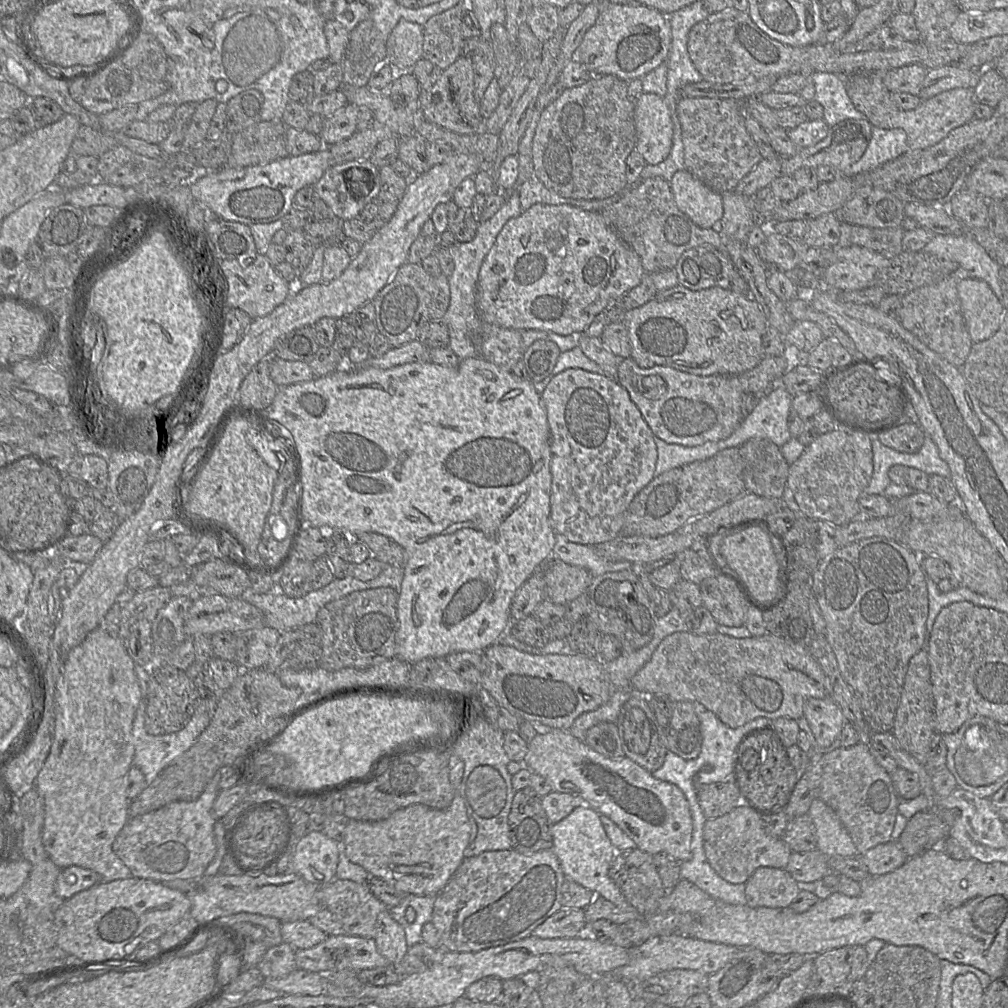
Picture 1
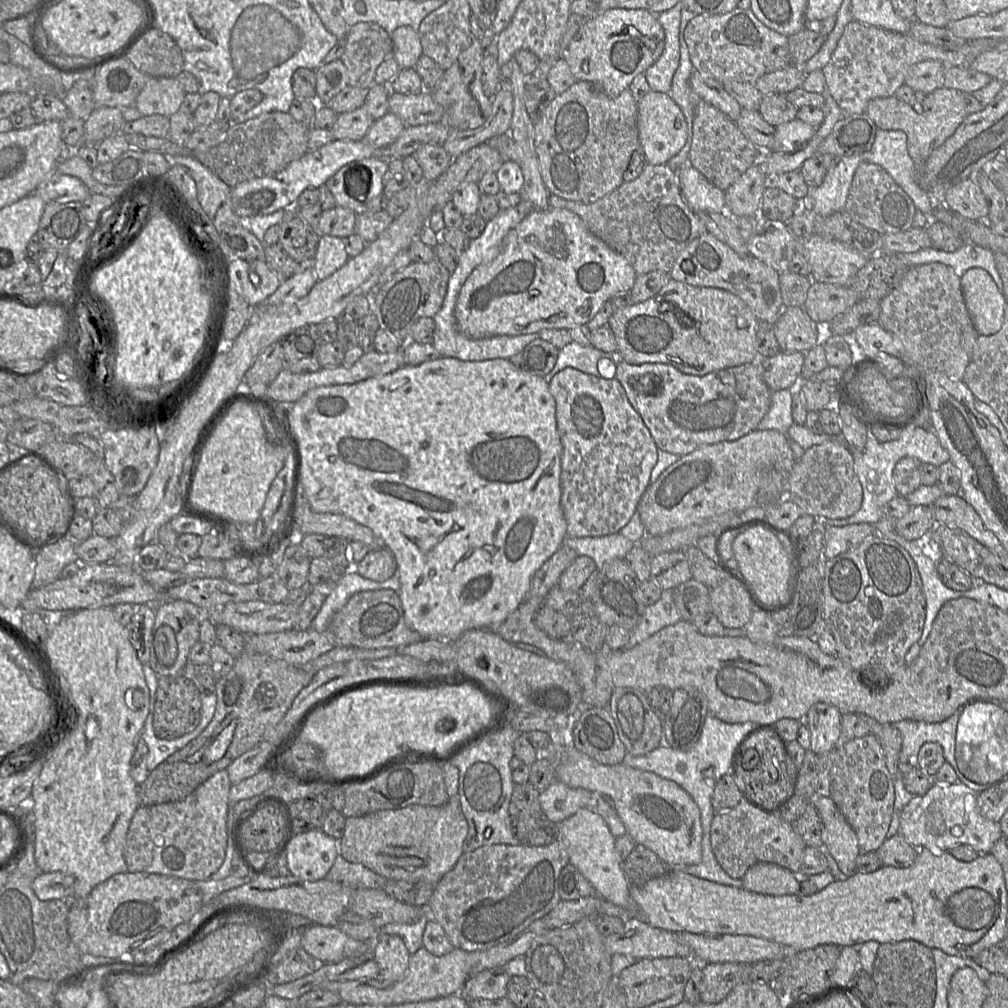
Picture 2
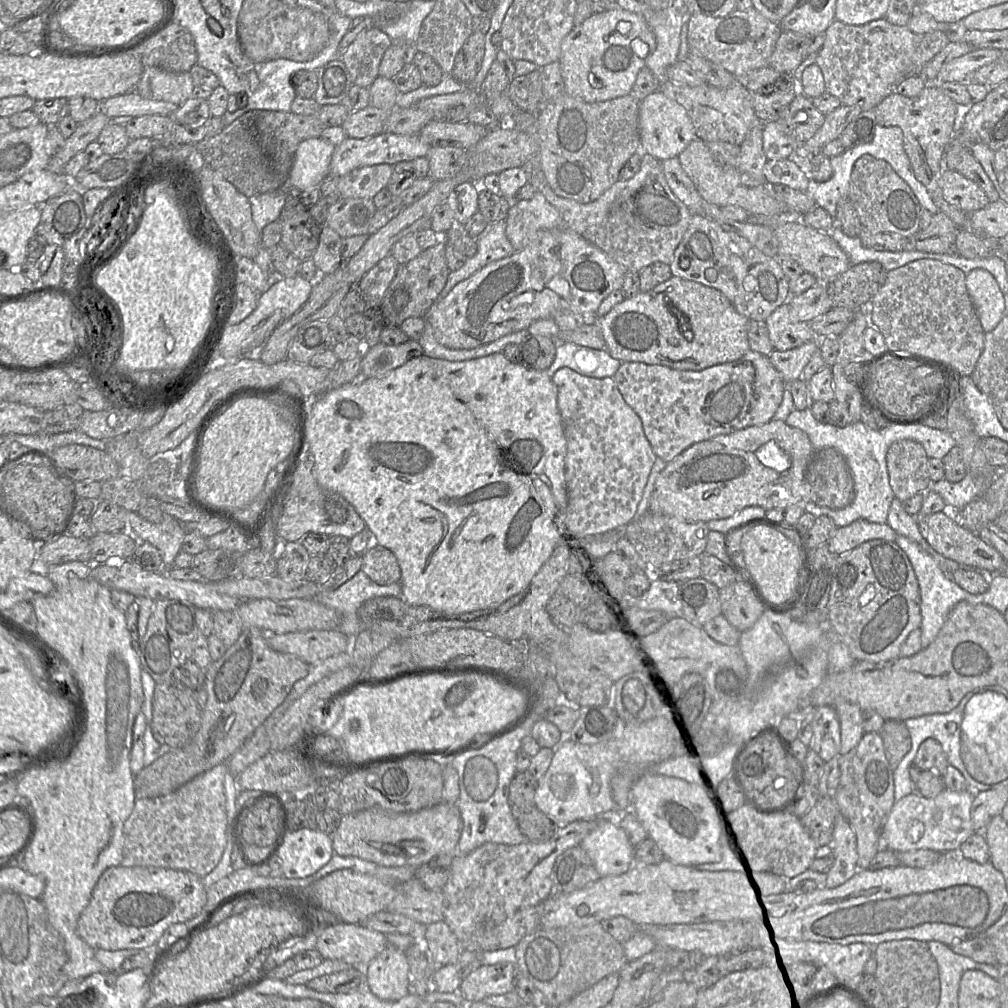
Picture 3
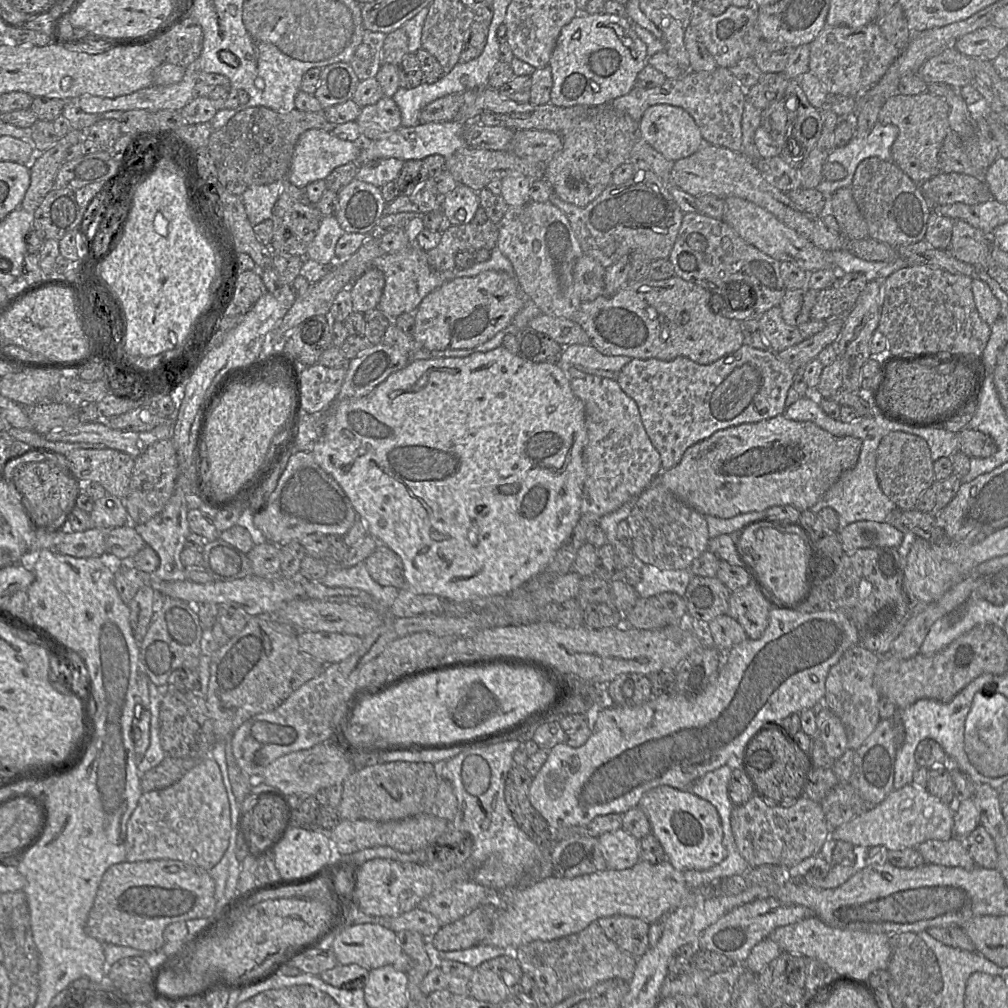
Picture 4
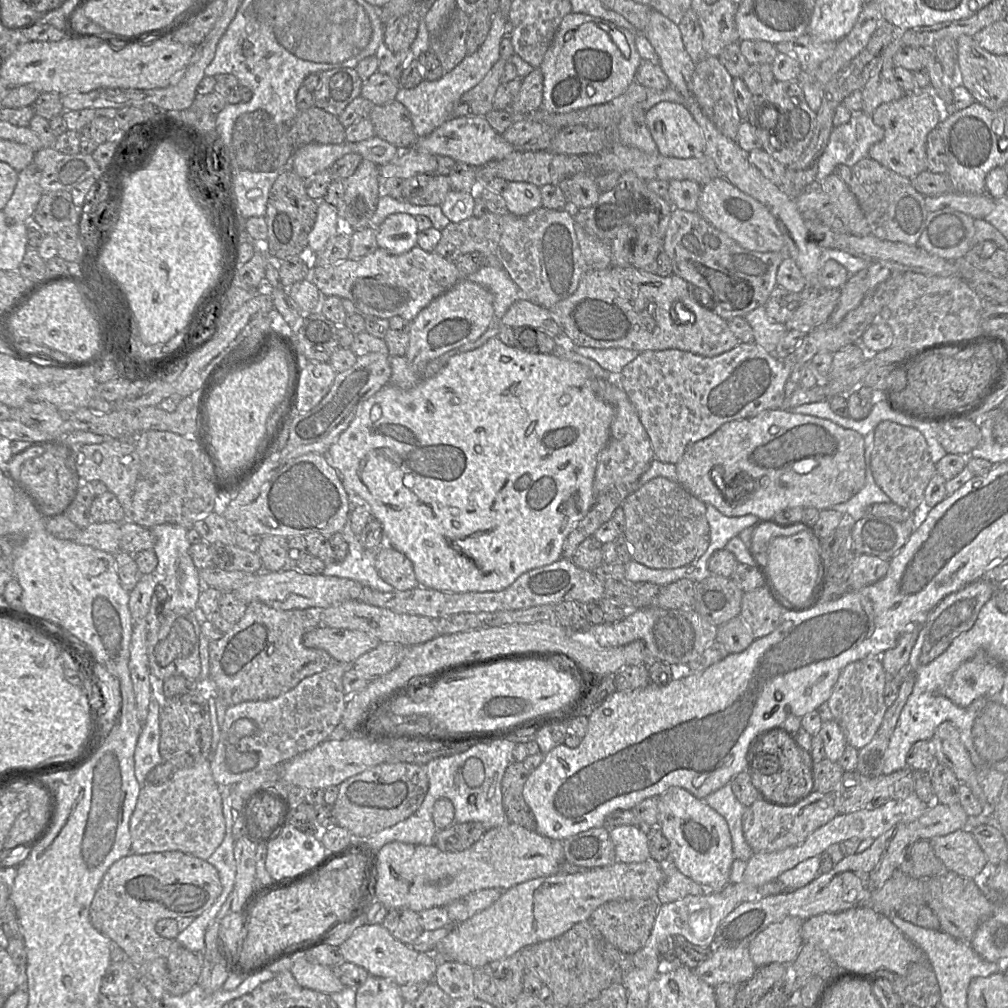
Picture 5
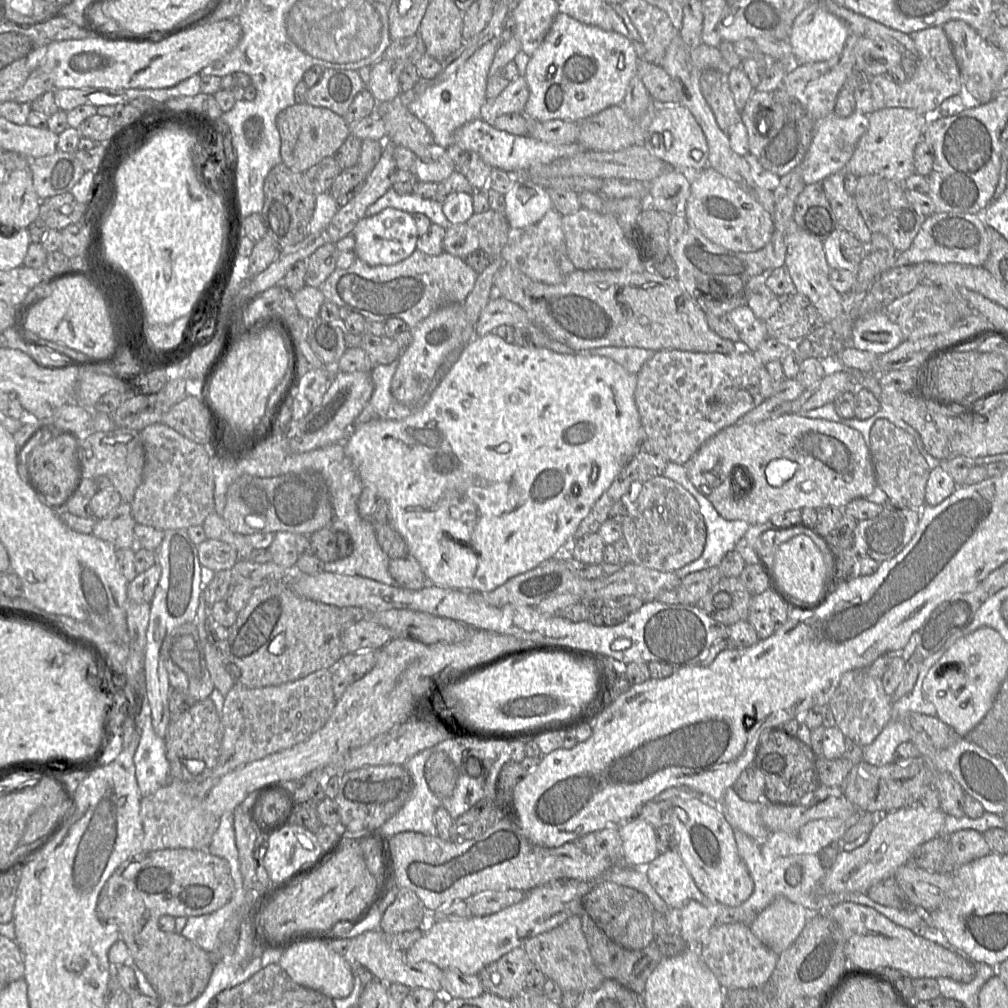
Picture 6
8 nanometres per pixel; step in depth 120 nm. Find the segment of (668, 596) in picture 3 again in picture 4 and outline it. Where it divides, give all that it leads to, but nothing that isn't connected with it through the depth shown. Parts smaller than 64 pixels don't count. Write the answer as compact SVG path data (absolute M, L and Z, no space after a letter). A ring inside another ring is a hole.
M637 561L633 565L637 565L641 570L641 579L634 586L640 598L646 598L665 592L672 592L679 596L684 596L689 582L695 576L690 568L683 568L679 570L661 570L655 566Z

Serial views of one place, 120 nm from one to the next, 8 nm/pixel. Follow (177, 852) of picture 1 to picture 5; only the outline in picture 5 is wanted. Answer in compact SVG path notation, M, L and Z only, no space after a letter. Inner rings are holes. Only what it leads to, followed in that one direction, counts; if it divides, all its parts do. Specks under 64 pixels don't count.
M206 760L189 768L177 769L171 778L161 785L142 785L130 819L131 852L149 854L178 851L207 860L222 843L225 831L220 787L213 779L210 760Z

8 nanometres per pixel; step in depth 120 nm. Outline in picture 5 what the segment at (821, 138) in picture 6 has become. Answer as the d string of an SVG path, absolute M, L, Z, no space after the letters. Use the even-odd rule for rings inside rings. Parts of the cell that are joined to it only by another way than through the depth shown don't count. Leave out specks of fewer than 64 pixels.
M862 111L852 112L849 122L833 128L819 160L816 181L822 182L838 165L852 169L860 160L869 157L870 148L883 139L884 133L871 116Z

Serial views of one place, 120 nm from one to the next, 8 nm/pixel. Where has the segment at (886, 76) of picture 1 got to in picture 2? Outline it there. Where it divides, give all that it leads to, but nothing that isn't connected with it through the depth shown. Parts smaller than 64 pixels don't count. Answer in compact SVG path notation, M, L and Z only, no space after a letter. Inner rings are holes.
M937 60L922 61L908 70L904 84L915 91L928 94L943 86L944 71L944 65Z

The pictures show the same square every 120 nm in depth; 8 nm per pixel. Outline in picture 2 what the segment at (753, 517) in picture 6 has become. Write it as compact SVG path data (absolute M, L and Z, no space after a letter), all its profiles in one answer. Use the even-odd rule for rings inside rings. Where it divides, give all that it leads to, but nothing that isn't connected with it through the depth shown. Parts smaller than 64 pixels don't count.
M756 429L734 441L701 446L667 467L643 493L637 511L646 535L663 535L729 511L742 513L755 505L762 480L772 480L777 490L787 497L787 481L795 462L789 438L776 430Z

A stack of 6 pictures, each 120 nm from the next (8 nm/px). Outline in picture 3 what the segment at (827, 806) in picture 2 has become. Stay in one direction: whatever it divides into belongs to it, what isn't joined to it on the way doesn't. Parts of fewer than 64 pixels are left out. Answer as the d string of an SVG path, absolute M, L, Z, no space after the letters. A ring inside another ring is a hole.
M841 813L835 818L833 837L828 845L832 849L834 863L827 872L826 887L835 888L858 871L856 835Z

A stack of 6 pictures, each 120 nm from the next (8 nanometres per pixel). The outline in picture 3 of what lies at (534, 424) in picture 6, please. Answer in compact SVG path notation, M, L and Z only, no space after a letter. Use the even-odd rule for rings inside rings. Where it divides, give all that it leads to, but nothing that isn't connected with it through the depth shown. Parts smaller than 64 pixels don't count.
M496 352L467 361L449 361L421 355L411 359L384 376L370 379L362 379L358 376L352 382L338 389L328 391L315 399L307 400L306 403L303 403L304 448L305 452L307 451L313 458L314 477L321 487L341 495L354 507L357 514L364 521L366 529L373 537L372 544L382 546L395 555L401 570L401 598L409 605L427 606L446 615L458 615L477 610L496 608L509 598L523 591L529 585L532 578L553 555L555 550L571 531L571 509L568 501L565 479L567 440L564 434L562 417L558 408L558 387L546 370L532 369L526 367L522 363L513 363L506 358L503 352Z

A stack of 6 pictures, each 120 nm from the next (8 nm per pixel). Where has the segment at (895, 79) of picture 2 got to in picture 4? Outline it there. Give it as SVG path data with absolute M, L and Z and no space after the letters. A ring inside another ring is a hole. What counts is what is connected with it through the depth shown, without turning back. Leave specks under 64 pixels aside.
M875 21L858 28L825 26L809 45L809 71L820 80L829 95L845 97L857 97L868 87L877 83L901 54L901 49L887 41L879 23Z

